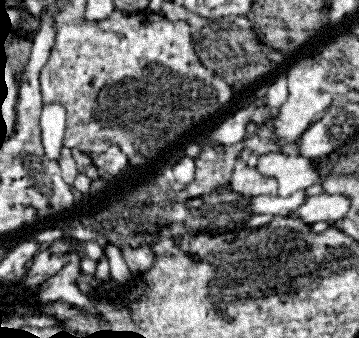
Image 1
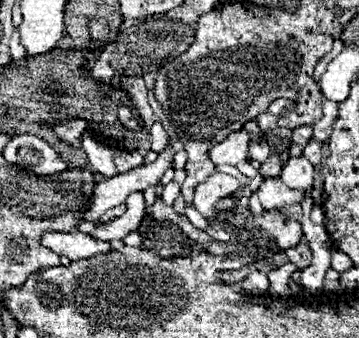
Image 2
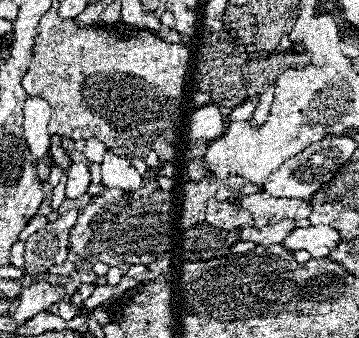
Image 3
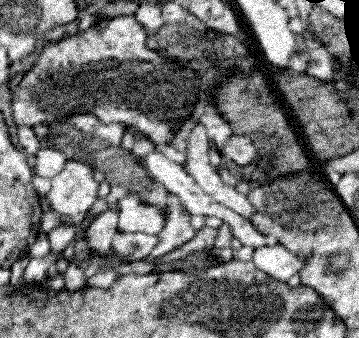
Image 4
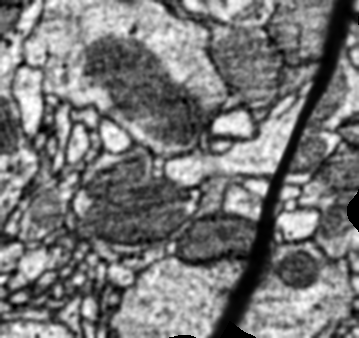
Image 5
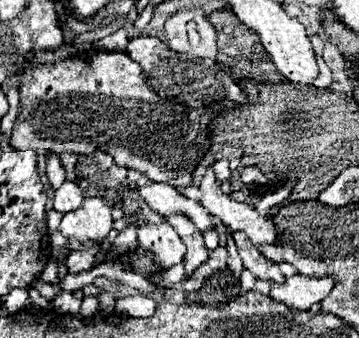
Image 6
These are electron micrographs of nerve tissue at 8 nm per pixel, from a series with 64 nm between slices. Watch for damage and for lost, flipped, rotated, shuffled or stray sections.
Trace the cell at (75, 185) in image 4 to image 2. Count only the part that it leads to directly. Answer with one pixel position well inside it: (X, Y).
(273, 195)

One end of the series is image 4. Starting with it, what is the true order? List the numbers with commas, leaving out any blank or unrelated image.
4, 6, 2, 1, 3, 5

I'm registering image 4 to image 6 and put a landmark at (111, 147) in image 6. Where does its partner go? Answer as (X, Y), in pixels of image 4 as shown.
(91, 108)

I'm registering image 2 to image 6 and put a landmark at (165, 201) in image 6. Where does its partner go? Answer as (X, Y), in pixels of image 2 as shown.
(214, 157)

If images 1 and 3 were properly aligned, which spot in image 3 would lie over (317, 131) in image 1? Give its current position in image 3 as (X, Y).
(293, 167)

